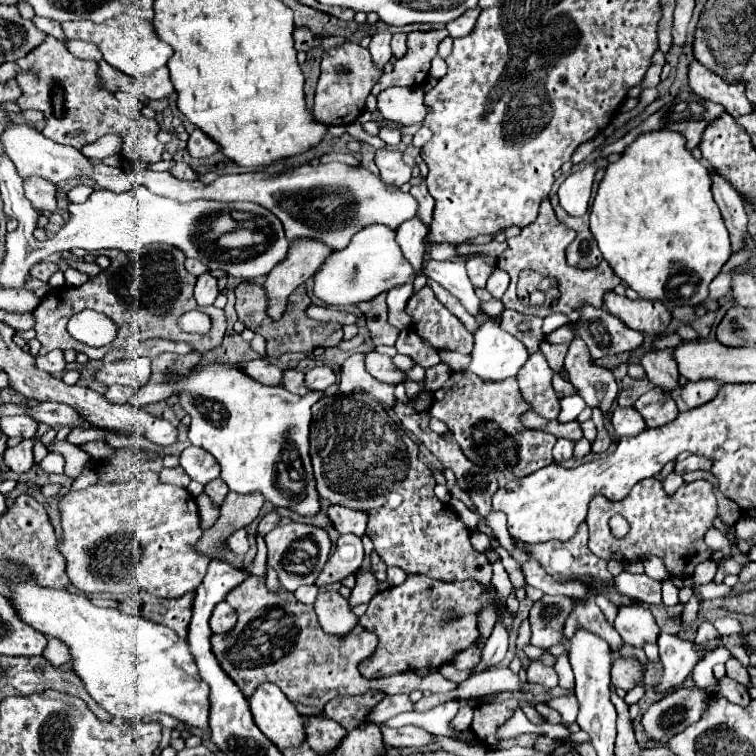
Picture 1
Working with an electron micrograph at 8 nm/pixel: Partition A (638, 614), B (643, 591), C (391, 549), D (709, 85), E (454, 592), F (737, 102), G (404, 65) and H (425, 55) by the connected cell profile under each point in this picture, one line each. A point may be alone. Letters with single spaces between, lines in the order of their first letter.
A
B
C
D F
E
G H

